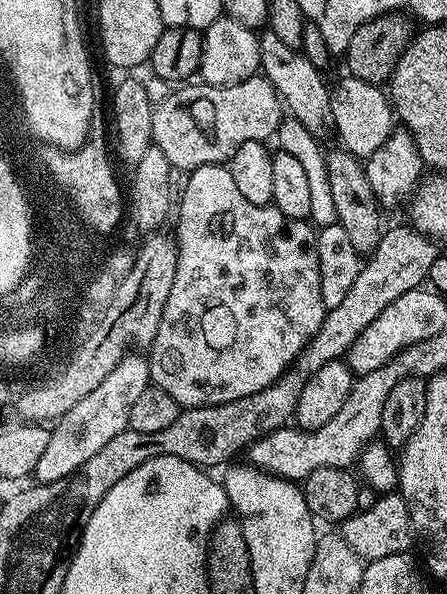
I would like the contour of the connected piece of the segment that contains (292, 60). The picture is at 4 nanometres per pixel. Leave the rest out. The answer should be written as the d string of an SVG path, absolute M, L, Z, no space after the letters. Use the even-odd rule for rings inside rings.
M268 31L262 32L258 36L259 55L261 56L260 72L265 73L267 80L273 84L273 89L278 93L280 104L291 114L291 117L298 120L318 139L334 132L333 116L331 115L331 92L330 86L325 86L322 70L316 69L311 63L311 59L304 57L300 49L287 47L279 35ZM289 109L290 111L289 111Z

